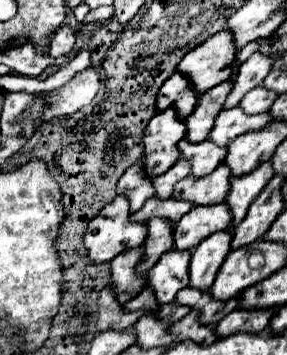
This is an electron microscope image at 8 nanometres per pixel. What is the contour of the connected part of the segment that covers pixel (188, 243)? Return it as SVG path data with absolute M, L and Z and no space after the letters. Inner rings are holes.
M221 202L211 206L195 206L177 222L173 248L191 250L207 236L227 230L227 224L231 224L231 210L227 204Z

